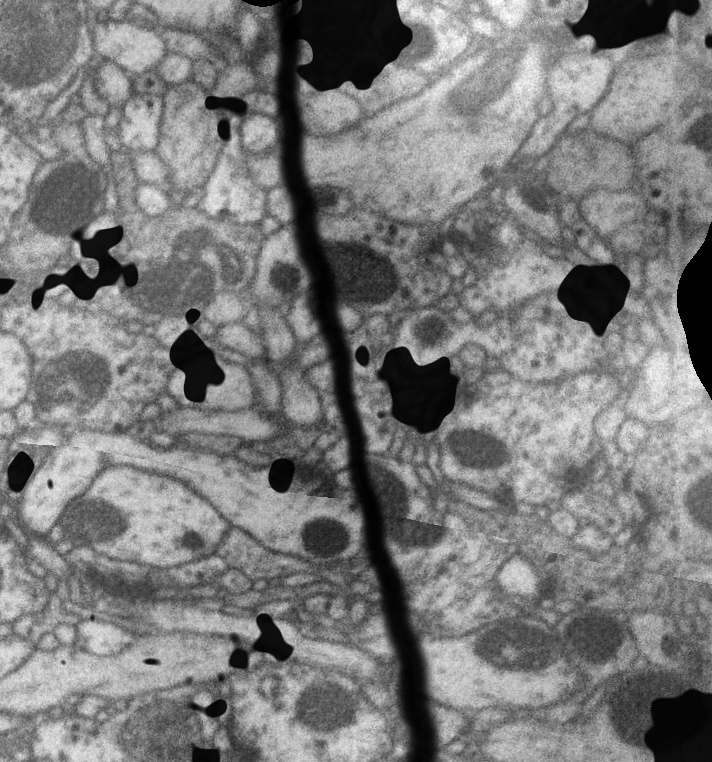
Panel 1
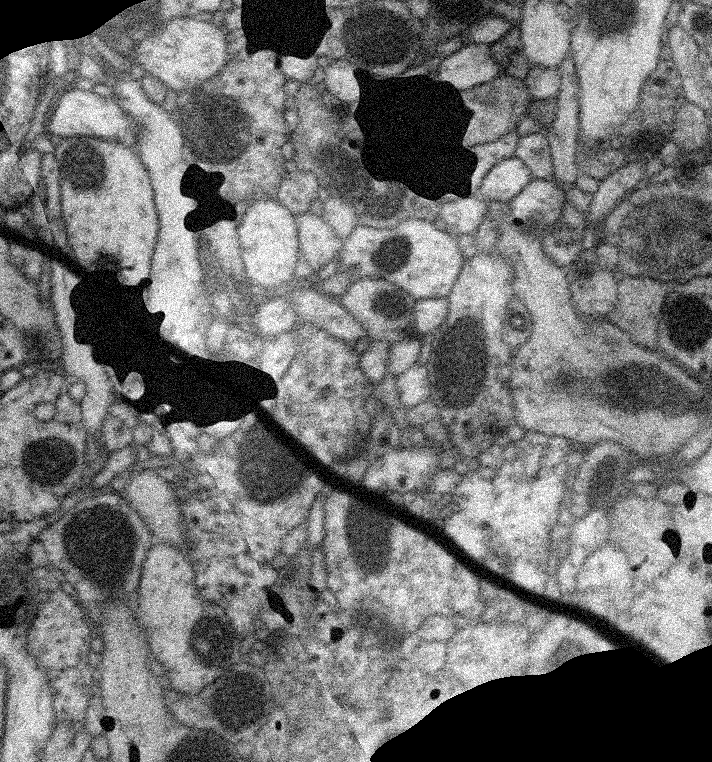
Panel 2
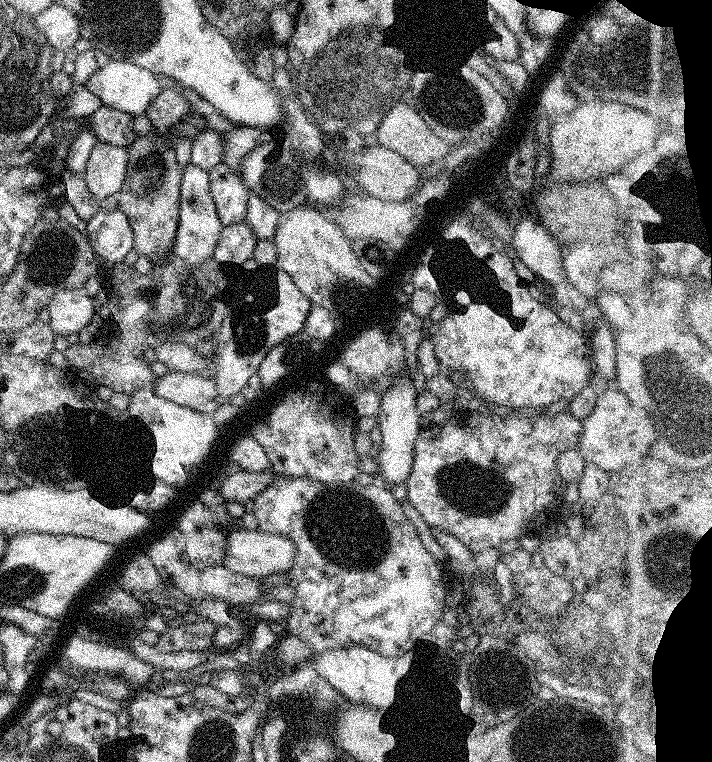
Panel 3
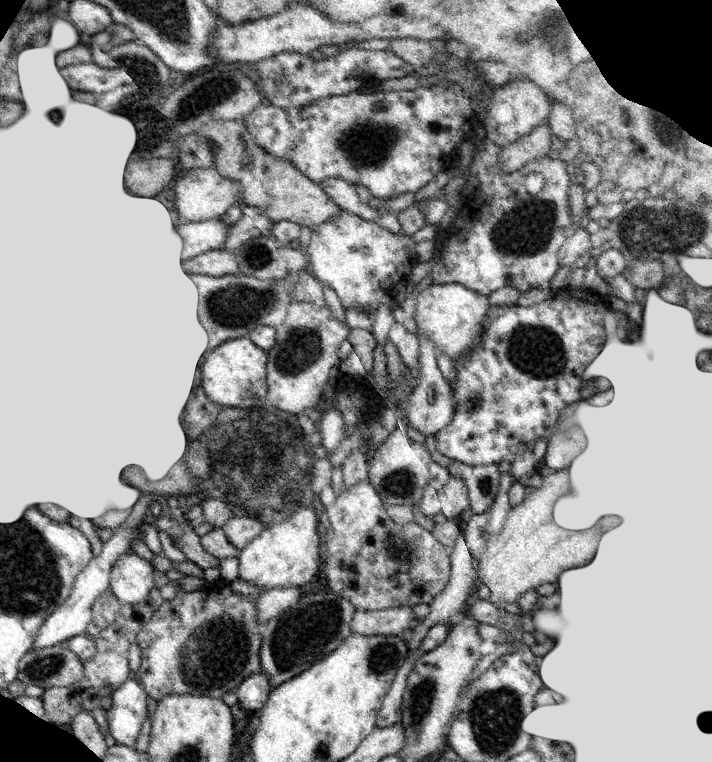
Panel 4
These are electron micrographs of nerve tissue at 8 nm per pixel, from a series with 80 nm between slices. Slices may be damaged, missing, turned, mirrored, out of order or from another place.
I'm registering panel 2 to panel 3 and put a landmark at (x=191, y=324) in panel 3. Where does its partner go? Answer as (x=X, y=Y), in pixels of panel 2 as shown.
(x=371, y=207)

